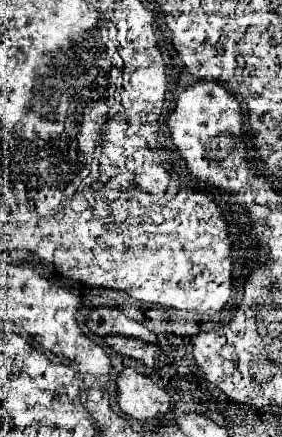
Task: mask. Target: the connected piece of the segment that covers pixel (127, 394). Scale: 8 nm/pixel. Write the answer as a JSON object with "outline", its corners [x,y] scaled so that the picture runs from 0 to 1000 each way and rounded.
{"outline":[[[440,842],[411,865],[418,929],[433,943],[489,961],[582,957],[603,938],[603,911],[589,892],[553,883],[489,842]]]}

